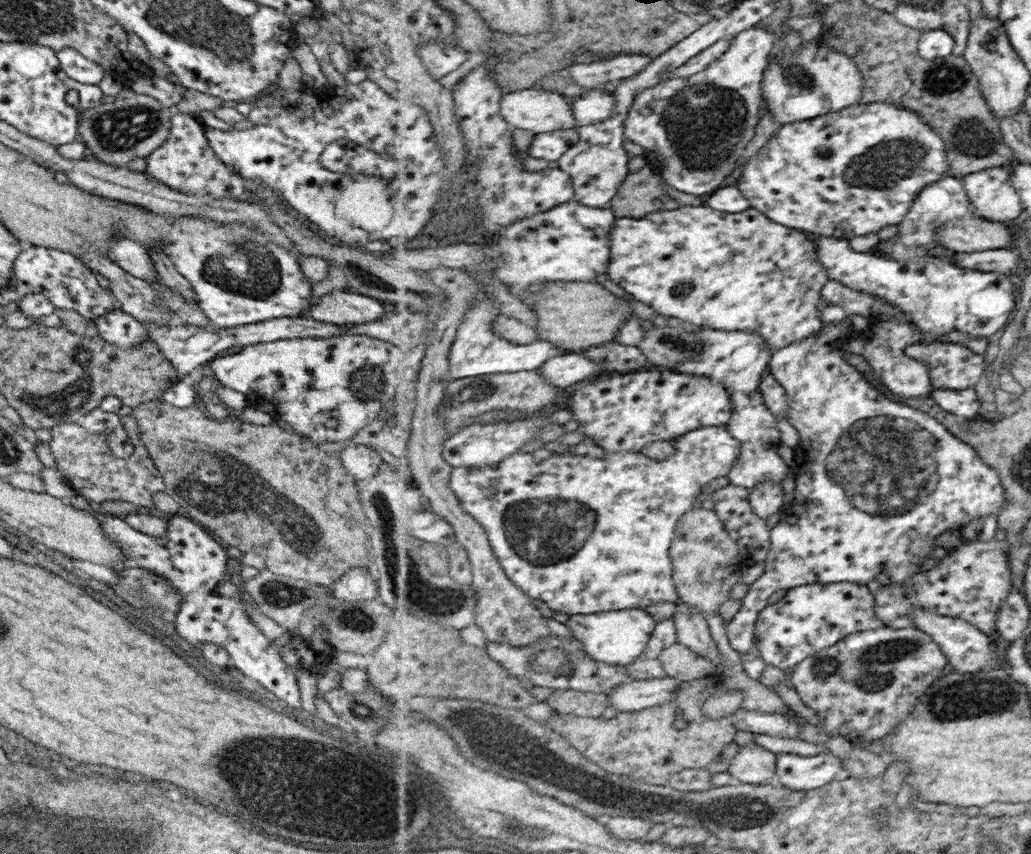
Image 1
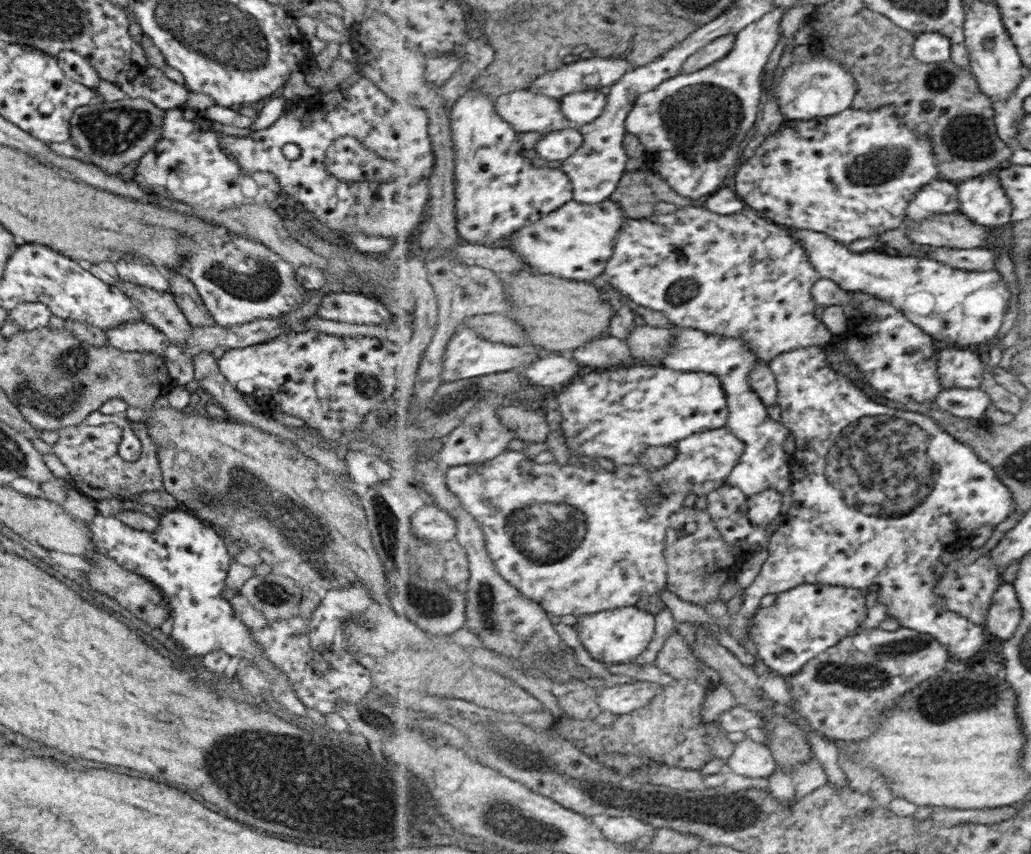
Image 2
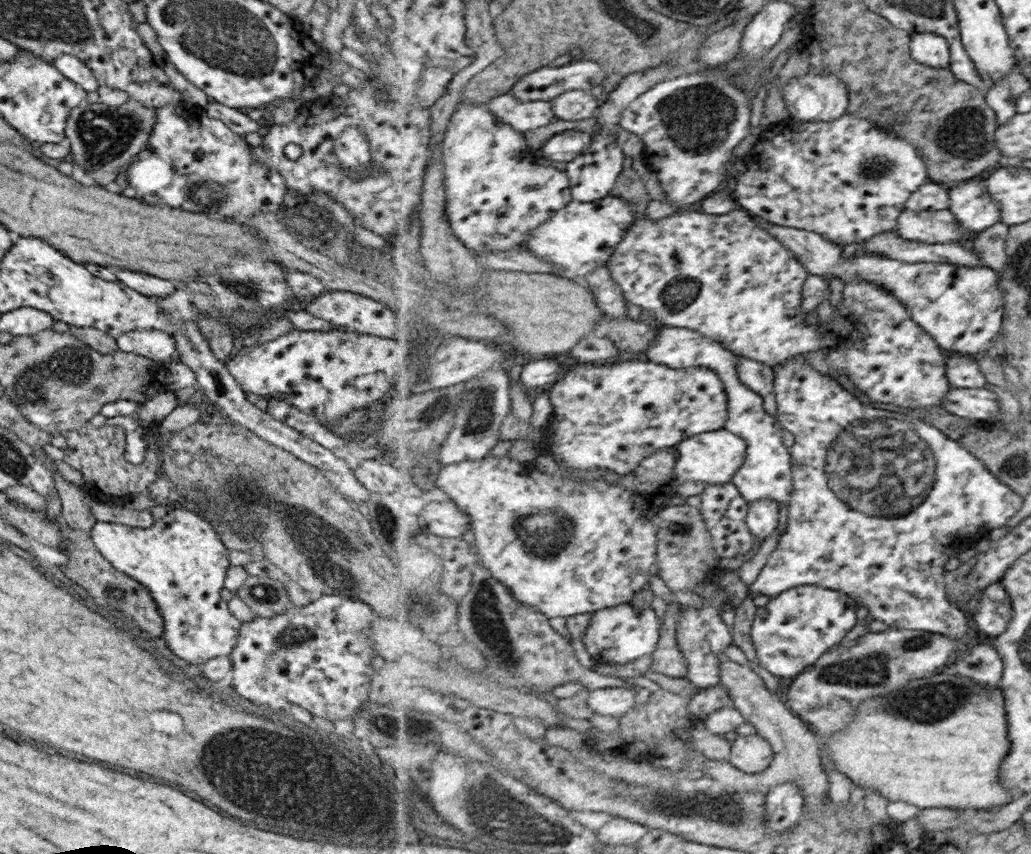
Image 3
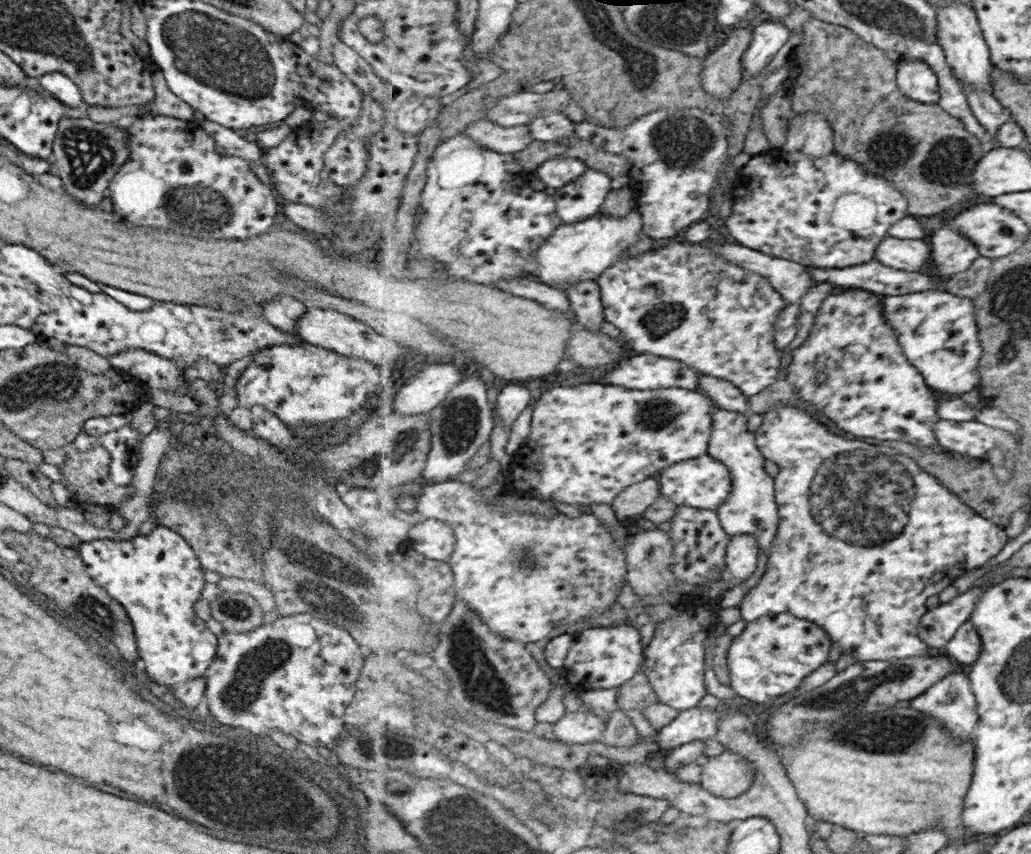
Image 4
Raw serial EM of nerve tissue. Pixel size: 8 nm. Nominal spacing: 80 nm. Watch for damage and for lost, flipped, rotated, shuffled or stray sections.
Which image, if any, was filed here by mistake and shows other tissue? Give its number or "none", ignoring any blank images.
none

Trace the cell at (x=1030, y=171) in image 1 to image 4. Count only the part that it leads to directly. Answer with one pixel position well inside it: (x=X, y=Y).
(x=998, y=232)

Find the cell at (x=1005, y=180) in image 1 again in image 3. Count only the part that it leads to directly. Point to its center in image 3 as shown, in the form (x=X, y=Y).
(x=973, y=206)

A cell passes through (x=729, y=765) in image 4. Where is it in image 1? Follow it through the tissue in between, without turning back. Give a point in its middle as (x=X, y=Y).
(x=755, y=764)

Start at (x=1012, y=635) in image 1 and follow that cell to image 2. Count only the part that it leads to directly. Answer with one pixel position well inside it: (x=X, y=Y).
(x=1004, y=619)

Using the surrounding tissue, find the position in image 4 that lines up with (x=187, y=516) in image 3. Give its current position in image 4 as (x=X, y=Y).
(x=168, y=532)

